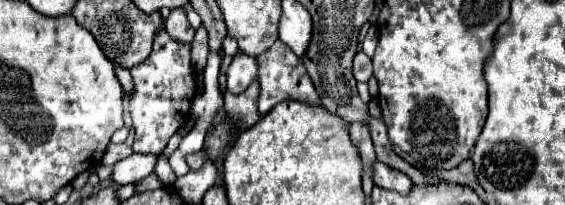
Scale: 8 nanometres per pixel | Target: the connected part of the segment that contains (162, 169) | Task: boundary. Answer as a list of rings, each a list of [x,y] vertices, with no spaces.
[[[158,155],[158,163],[156,163],[156,169],[154,169],[162,179],[164,179],[164,183],[166,185],[172,185],[174,181],[176,181],[176,177],[174,177],[174,171],[170,169],[170,165],[168,165],[168,159],[166,159],[166,155]]]

